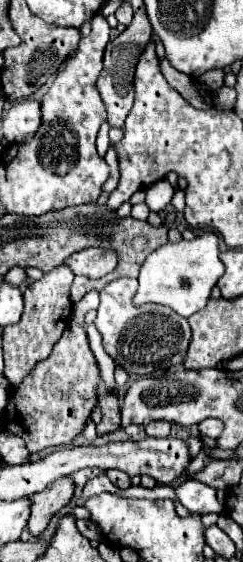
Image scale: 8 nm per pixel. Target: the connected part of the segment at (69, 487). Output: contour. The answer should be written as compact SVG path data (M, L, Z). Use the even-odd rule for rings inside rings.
M70 476L58 478L40 494L32 494L32 514L28 520L30 534L32 536L42 534L52 516L70 502L72 494L74 494L74 480Z

